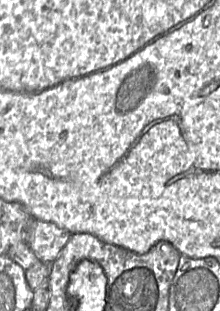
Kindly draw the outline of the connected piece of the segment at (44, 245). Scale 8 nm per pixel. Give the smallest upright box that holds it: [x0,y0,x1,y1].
[25,219,71,264]

